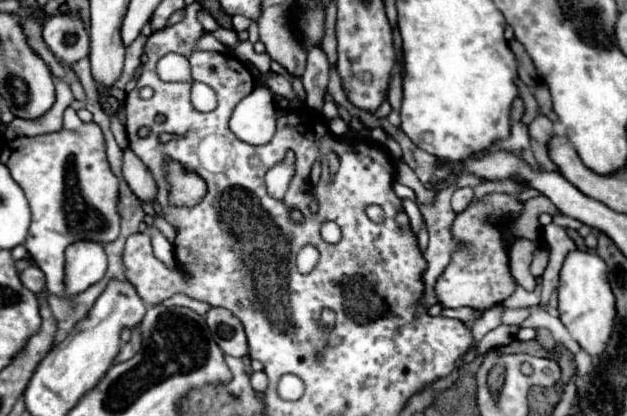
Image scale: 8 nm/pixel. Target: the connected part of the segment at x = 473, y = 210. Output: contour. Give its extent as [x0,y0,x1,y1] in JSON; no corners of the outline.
[436,193,522,311]

